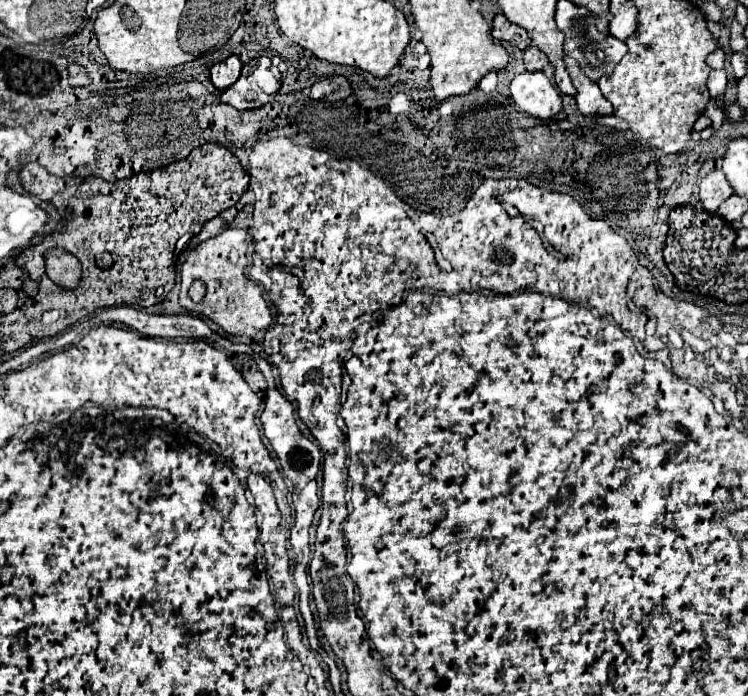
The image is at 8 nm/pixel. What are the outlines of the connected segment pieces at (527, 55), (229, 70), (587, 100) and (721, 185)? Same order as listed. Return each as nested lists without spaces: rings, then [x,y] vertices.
[[[530,46],[524,52],[524,68],[528,72],[542,72],[546,66],[548,66],[548,58],[536,46]]]
[[[230,56],[226,58],[224,62],[218,62],[210,68],[210,82],[214,84],[216,90],[226,90],[230,88],[238,76],[240,76],[240,70],[242,70],[242,62],[238,56]]]
[[[564,58],[566,62],[566,70],[572,78],[572,84],[576,86],[578,94],[576,94],[576,104],[578,104],[578,110],[582,112],[582,116],[612,116],[612,106],[610,102],[602,96],[600,88],[596,82],[592,82],[578,66],[576,60],[572,58]]]
[[[712,170],[702,182],[700,182],[700,200],[706,212],[714,214],[718,206],[732,196],[732,186],[726,182],[726,176],[722,170]]]

